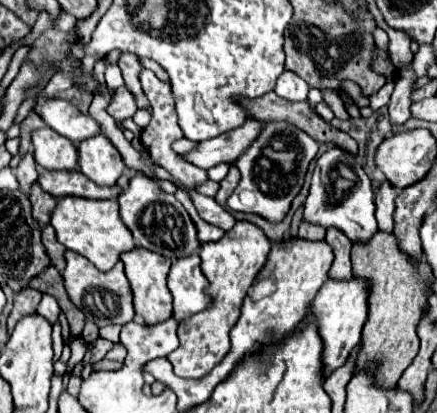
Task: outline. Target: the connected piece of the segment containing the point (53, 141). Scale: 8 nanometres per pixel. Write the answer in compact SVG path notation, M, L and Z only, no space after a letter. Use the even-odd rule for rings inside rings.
M53 129L33 131L33 155L35 161L47 171L75 171L79 167L79 149L55 133Z

